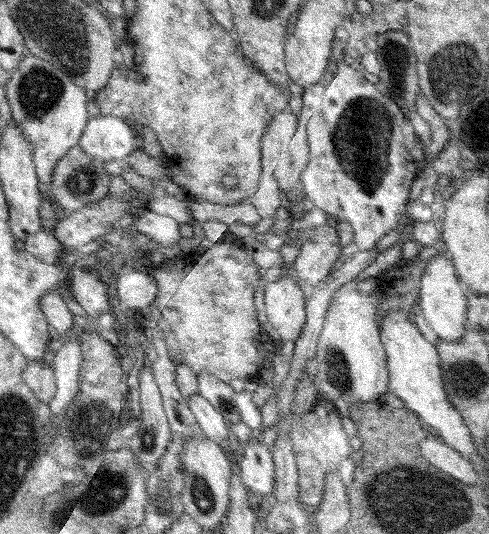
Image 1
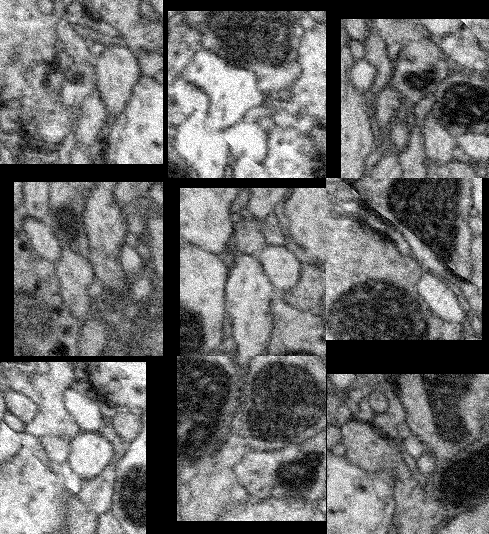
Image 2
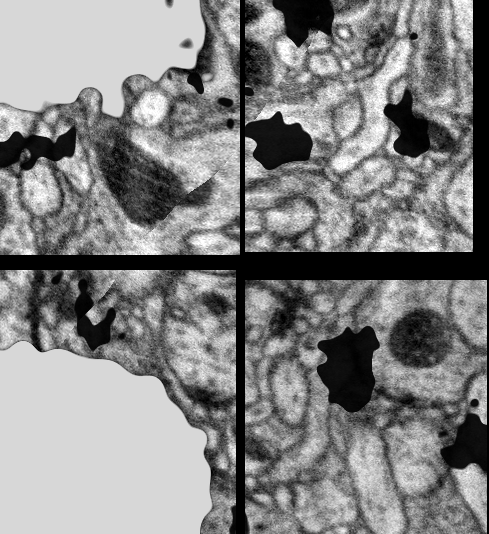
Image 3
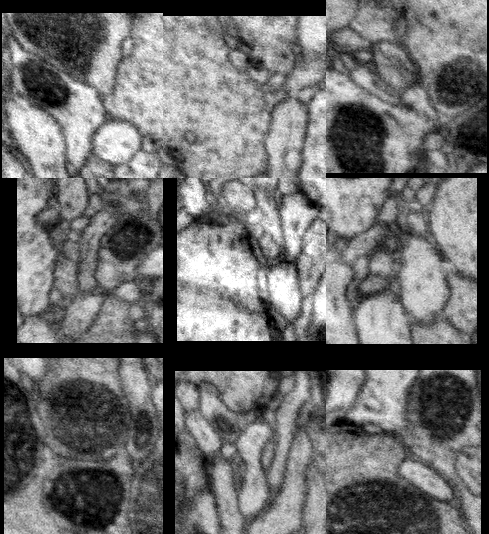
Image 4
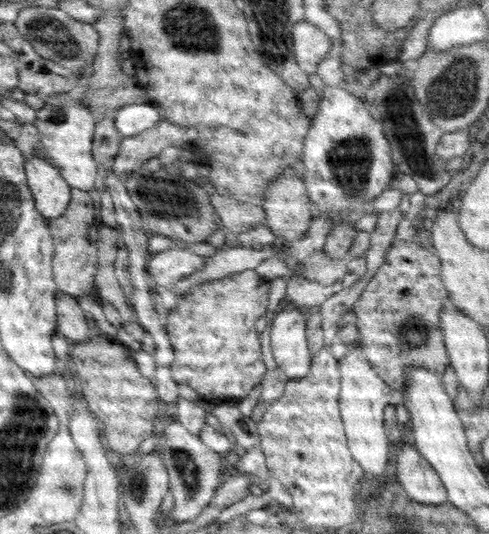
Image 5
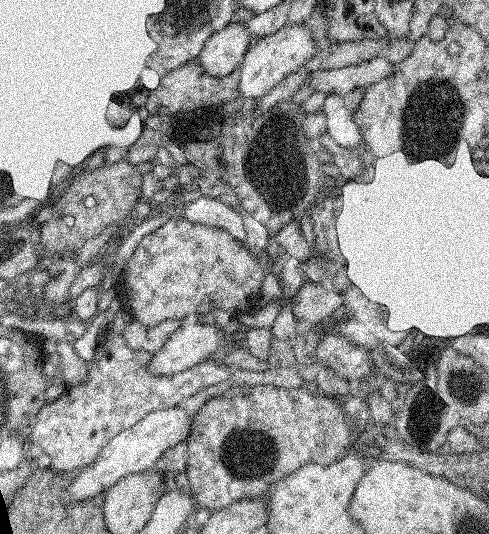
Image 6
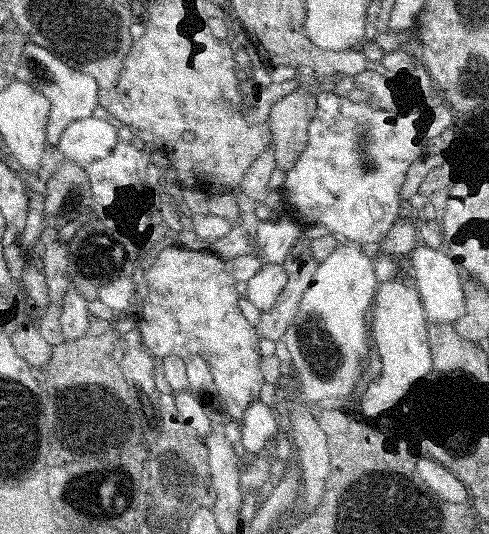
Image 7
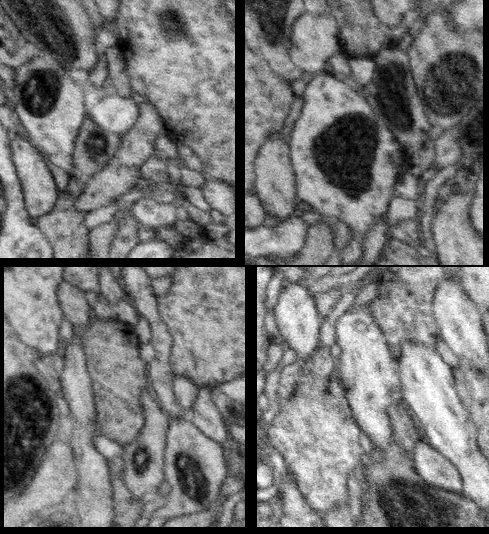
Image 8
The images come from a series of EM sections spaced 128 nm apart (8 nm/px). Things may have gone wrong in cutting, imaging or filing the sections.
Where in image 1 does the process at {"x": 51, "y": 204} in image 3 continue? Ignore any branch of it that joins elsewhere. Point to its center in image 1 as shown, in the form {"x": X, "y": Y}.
{"x": 20, "y": 185}

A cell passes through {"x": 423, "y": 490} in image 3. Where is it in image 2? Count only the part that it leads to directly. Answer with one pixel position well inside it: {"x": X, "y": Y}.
{"x": 441, "y": 299}

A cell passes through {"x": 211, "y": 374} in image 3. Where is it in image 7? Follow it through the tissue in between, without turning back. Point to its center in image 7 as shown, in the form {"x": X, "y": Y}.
{"x": 194, "y": 310}

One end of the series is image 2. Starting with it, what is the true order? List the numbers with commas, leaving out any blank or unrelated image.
2, 7, 4, 1, 8, 5, 6, 3

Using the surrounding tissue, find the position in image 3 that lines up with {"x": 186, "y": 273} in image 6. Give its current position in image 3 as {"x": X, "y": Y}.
{"x": 214, "y": 335}

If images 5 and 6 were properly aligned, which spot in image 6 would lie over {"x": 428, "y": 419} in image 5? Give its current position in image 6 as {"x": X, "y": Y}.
{"x": 179, "y": 499}

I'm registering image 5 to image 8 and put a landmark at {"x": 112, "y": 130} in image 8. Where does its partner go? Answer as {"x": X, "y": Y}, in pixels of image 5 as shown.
{"x": 121, "y": 139}

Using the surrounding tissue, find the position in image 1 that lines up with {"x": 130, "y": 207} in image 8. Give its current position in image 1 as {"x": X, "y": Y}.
{"x": 126, "y": 236}

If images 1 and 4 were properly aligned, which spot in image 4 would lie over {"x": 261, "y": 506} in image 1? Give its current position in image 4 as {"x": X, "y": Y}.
{"x": 256, "y": 529}

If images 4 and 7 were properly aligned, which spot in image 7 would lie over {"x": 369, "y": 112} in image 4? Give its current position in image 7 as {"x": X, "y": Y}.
{"x": 376, "y": 122}

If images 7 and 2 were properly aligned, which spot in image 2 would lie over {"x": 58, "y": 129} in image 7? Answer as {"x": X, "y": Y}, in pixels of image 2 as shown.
{"x": 240, "y": 161}

